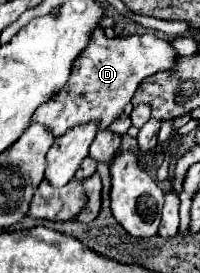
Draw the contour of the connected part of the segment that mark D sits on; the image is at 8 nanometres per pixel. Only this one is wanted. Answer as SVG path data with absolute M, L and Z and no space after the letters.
M96 28L90 36L86 52L74 60L74 70L70 72L66 88L42 104L42 108L34 112L34 120L30 124L46 124L46 128L50 128L56 138L66 134L70 128L90 120L98 124L98 130L106 130L124 112L124 106L130 102L140 82L160 70L170 70L176 56L178 54L170 42L162 40L160 36L134 34L106 38L104 32Z

